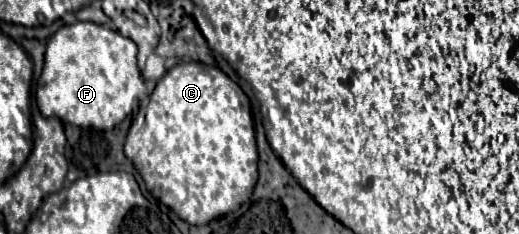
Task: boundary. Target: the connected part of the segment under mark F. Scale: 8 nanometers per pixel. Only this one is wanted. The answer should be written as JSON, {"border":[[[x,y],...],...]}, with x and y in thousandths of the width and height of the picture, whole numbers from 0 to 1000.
{"border":[[[148,94],[114,120],[98,154],[87,214],[87,282],[71,350],[71,453],[87,504],[106,496],[118,521],[133,521],[152,547],[218,556],[241,496],[264,474],[279,402],[279,350],[264,291],[264,197],[225,128],[210,128],[183,94]]]}

